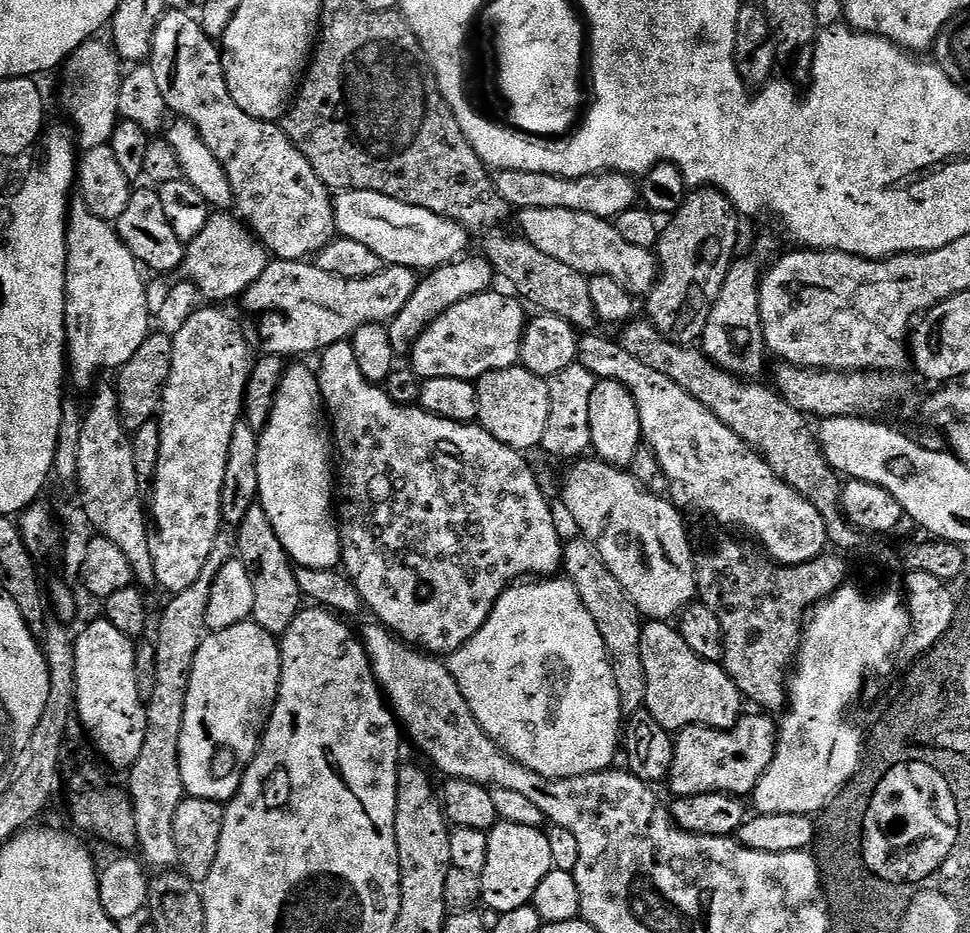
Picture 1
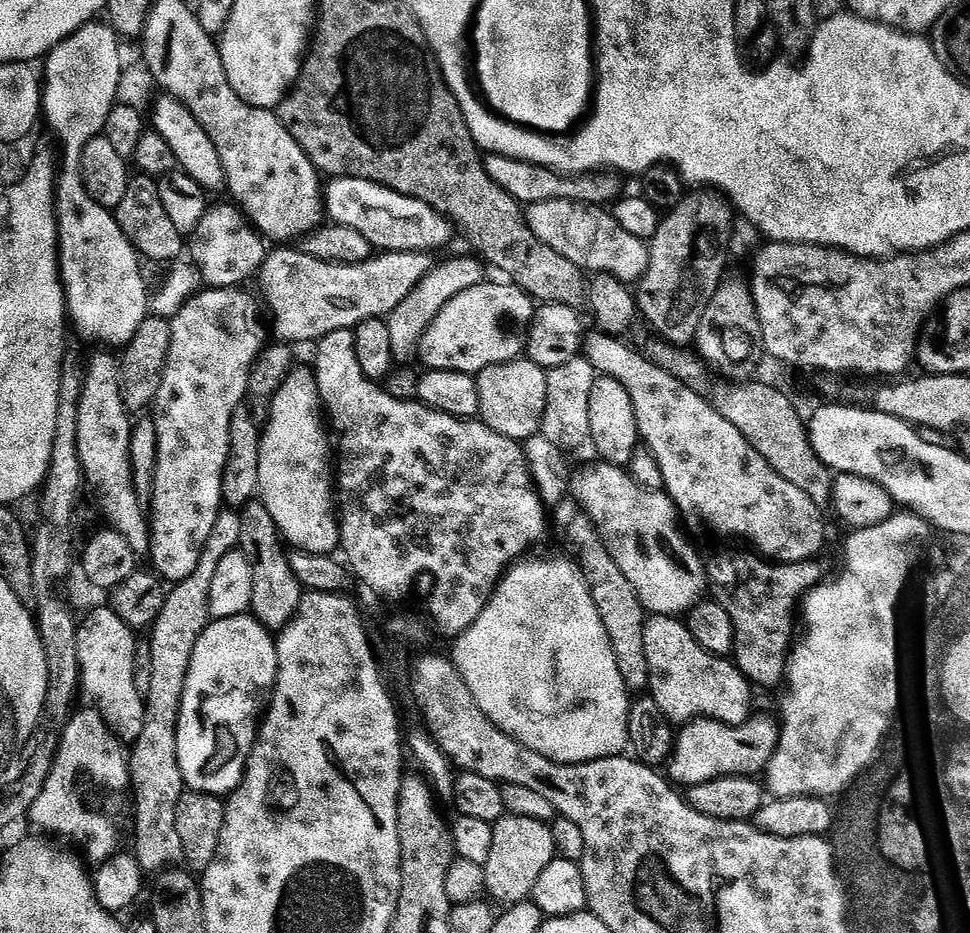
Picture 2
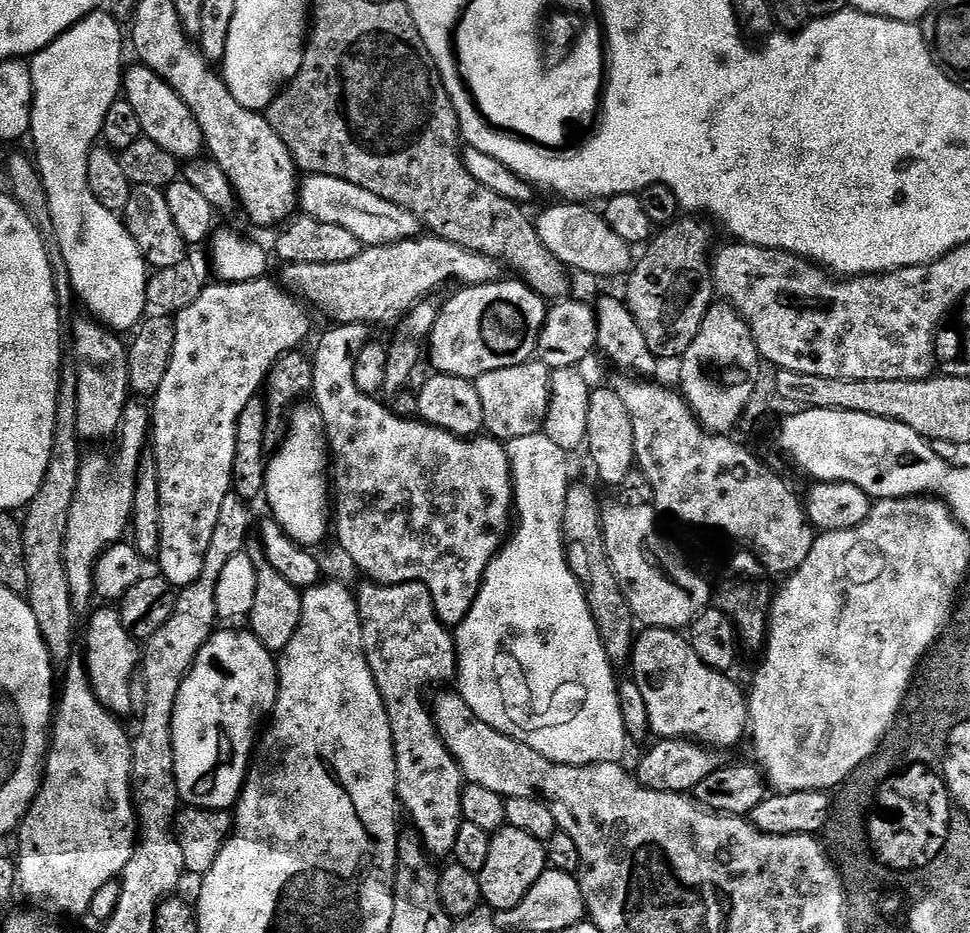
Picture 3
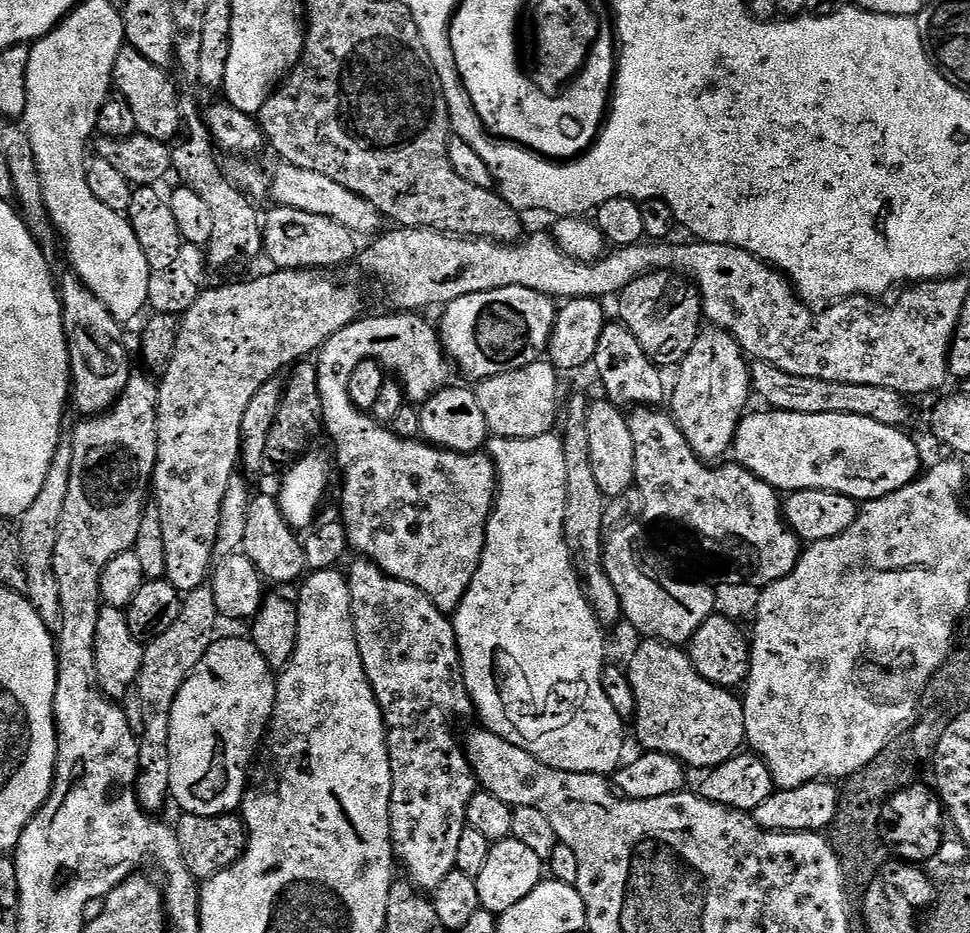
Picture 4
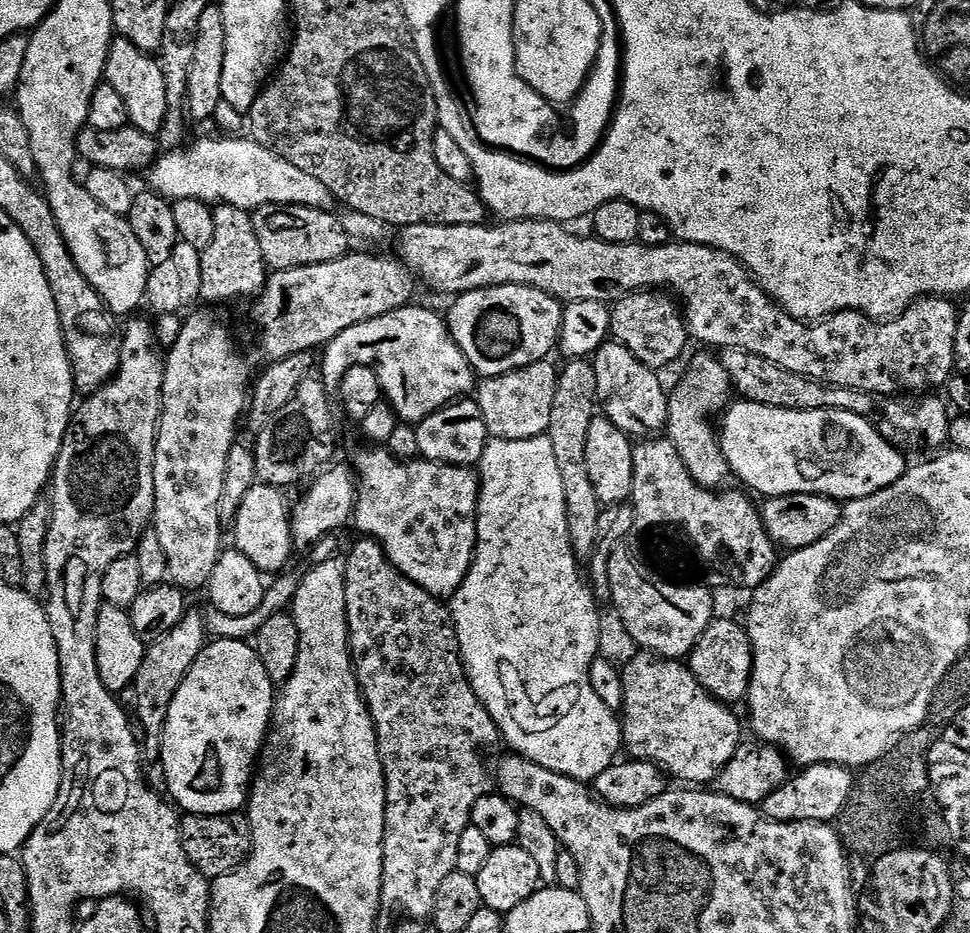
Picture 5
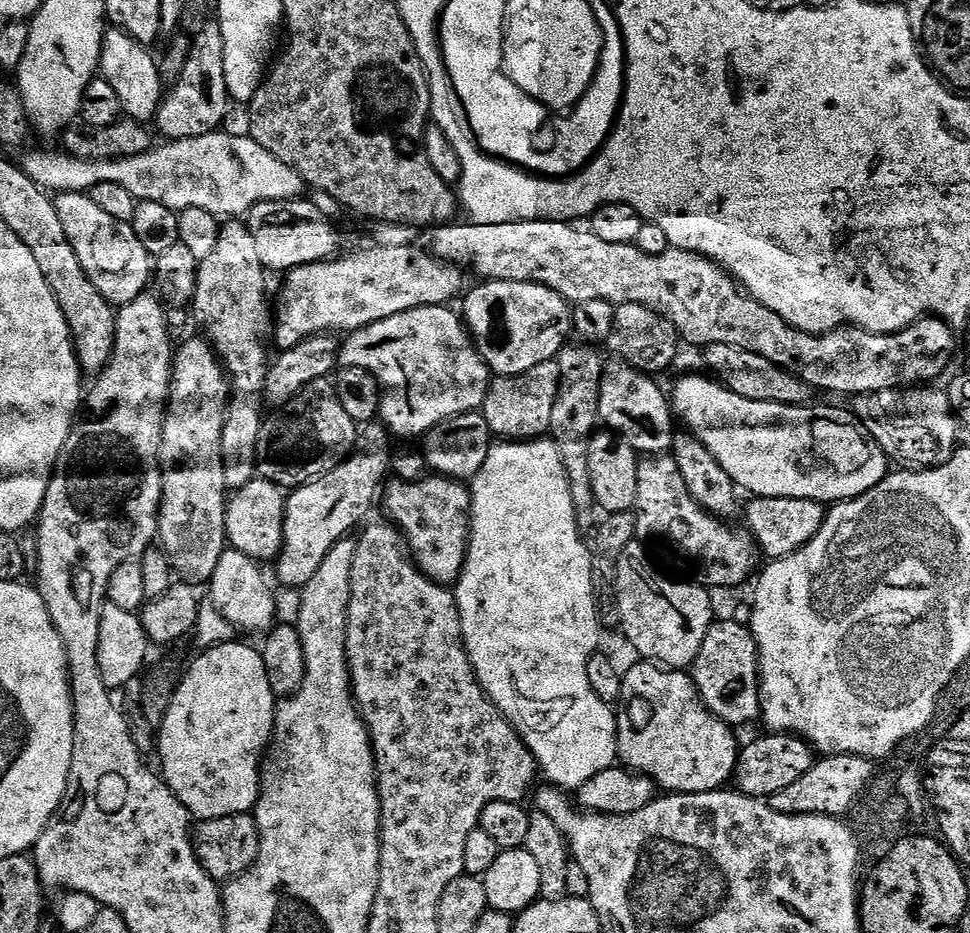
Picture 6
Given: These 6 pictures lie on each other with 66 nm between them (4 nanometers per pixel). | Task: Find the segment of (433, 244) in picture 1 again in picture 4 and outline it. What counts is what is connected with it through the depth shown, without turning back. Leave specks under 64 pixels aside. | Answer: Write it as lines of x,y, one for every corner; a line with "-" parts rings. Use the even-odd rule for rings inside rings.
281,163
279,167
272,176
272,185
268,188
273,205
306,210
306,214
322,214
322,218
334,218
334,222
342,222
342,226
361,237
371,237
381,231
380,211
370,202
366,202
366,198
346,190
346,186
338,186
338,182
334,182
334,178
326,178
326,174
314,174
314,170
302,170
292,164

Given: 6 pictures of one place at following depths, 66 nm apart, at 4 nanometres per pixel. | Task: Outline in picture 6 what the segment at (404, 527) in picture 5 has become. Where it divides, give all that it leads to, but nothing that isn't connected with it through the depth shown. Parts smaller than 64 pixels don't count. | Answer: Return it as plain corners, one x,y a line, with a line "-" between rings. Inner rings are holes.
428,474
418,480
396,478
392,482
382,492
382,504
384,500
388,507
387,519
403,534
412,559
424,575
429,576
435,584
455,585
460,579
460,571
464,569
464,559
468,553
468,529
472,527
472,494
469,485
439,474

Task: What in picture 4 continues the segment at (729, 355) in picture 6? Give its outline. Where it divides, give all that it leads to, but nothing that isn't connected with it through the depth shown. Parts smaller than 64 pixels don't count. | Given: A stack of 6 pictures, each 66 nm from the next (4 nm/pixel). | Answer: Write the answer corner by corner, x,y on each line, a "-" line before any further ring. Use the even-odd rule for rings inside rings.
764,360
751,365
752,390
765,400
769,409
794,414
854,414
858,418
874,418
891,428
900,428
911,418
909,401
899,396
894,390
882,386
854,386
850,382
826,382
822,378
802,378
778,370
778,366

